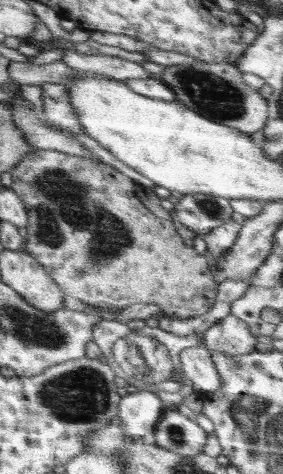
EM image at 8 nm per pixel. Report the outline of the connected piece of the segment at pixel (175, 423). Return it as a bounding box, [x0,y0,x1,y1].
[153,407,208,456]

